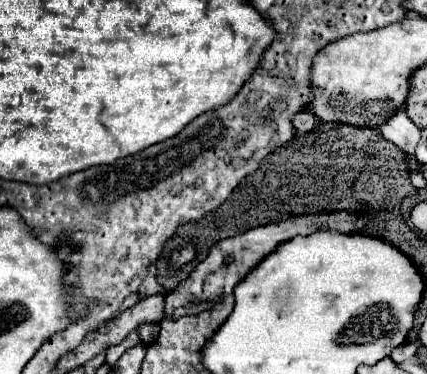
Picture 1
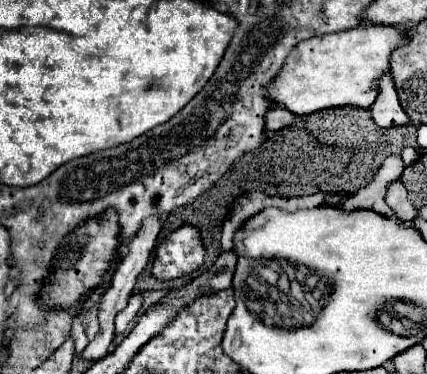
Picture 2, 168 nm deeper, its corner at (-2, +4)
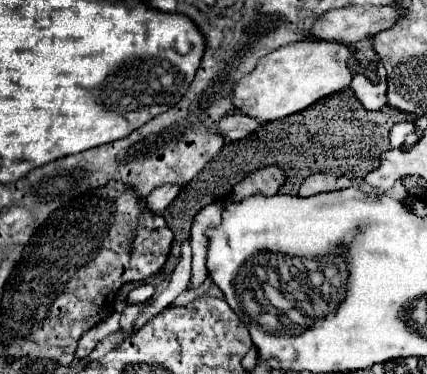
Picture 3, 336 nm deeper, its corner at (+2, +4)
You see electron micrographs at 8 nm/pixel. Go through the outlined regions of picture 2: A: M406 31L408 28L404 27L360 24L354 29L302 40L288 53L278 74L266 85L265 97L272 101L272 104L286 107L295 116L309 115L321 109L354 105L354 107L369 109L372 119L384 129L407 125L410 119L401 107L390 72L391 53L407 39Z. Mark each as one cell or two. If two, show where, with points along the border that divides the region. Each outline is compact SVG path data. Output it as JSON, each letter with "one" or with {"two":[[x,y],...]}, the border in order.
{"A":{"two":[[389,72],[387,71],[378,79],[376,83],[378,91],[368,106],[369,108]]}}

